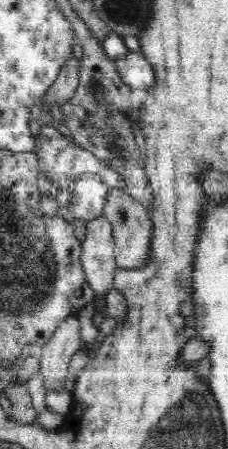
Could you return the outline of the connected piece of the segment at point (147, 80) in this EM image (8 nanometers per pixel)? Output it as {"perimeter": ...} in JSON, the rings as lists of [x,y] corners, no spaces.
{"perimeter":[[[129,51],[127,55],[115,59],[114,64],[120,79],[131,89],[147,90],[153,87],[156,78],[143,53]]]}

